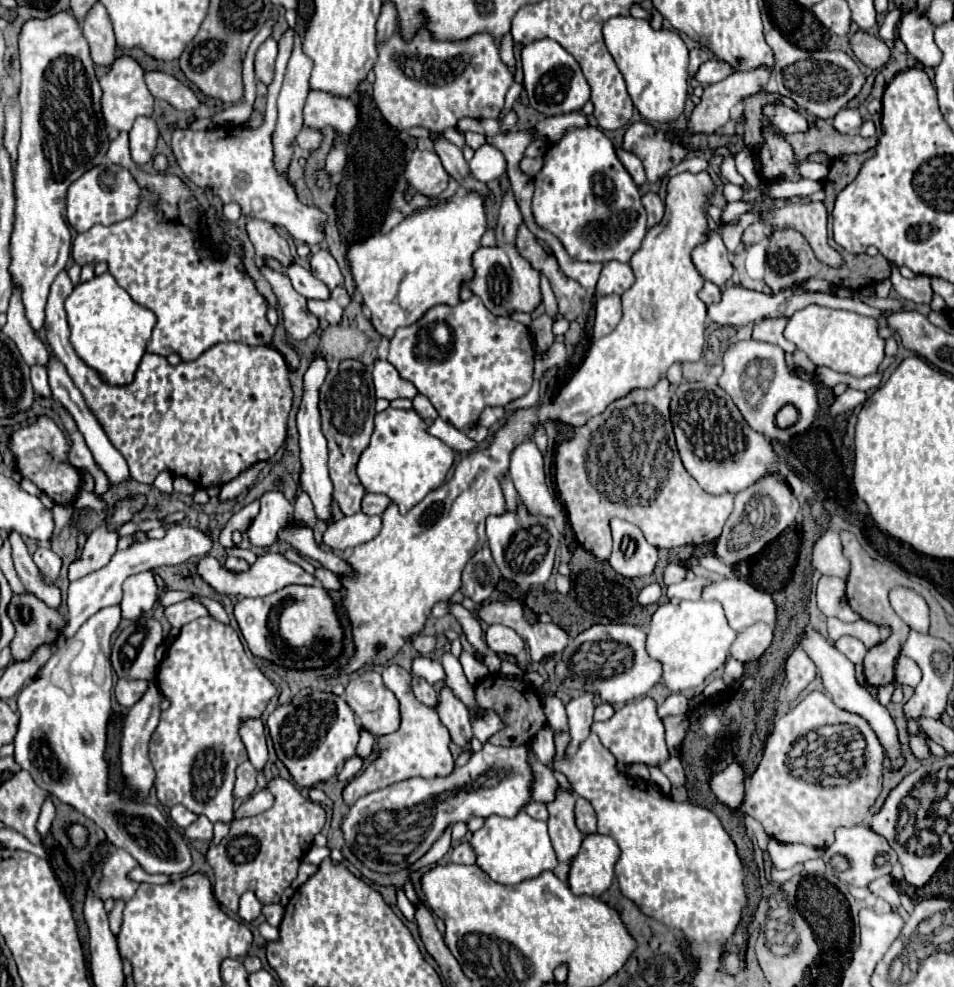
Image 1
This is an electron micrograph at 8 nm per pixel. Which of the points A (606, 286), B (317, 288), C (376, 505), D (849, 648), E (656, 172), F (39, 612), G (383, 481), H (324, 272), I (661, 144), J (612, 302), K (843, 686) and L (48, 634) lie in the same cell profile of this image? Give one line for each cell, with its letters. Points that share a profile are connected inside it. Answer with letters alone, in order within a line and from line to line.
A
B
C
D
E I
F L
G
H
J
K

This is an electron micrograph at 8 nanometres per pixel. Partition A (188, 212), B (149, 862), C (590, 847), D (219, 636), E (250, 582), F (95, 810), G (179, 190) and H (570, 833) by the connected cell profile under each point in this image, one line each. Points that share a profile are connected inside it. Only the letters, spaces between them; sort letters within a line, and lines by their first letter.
A G
B F
C
D
E
H

